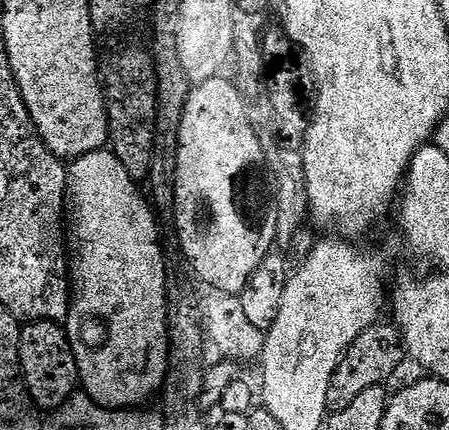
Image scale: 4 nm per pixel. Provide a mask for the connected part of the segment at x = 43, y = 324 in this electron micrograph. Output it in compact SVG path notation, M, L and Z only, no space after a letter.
M31 321L19 332L19 366L27 392L40 408L58 409L80 386L79 366L66 330L55 321Z

